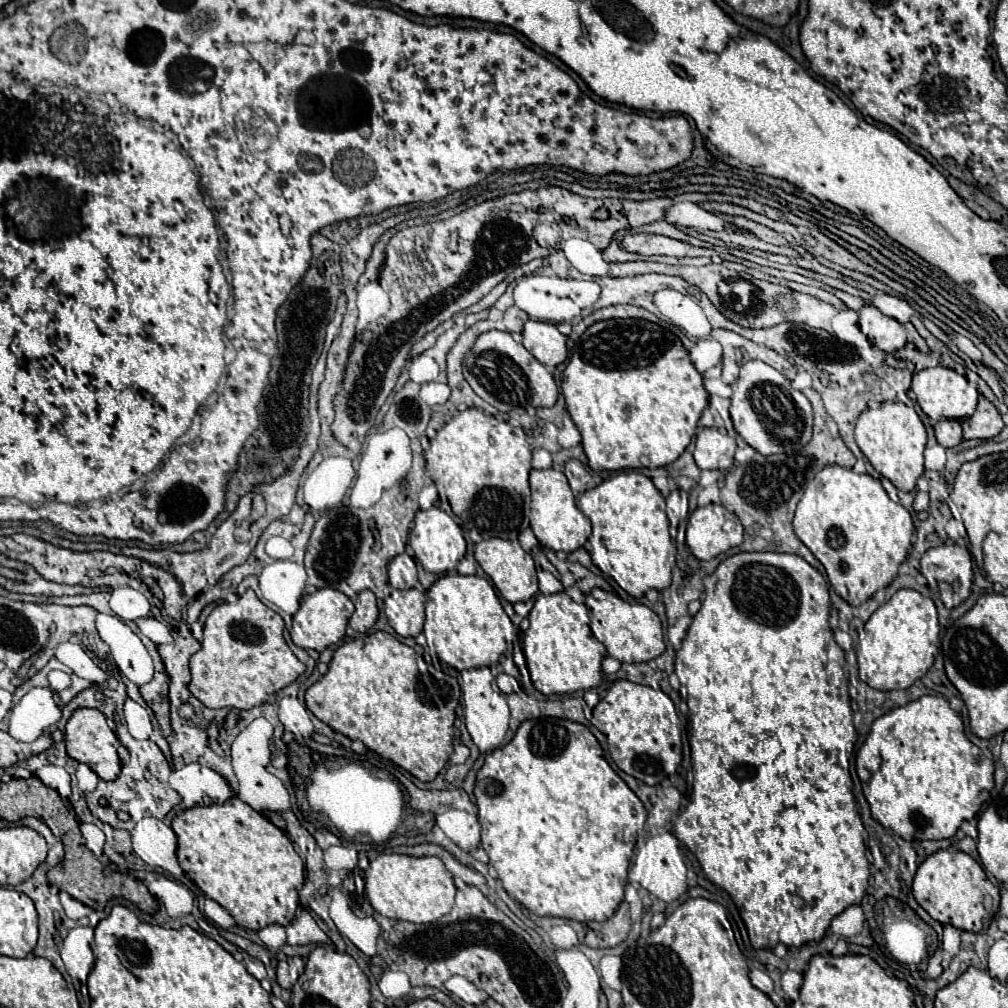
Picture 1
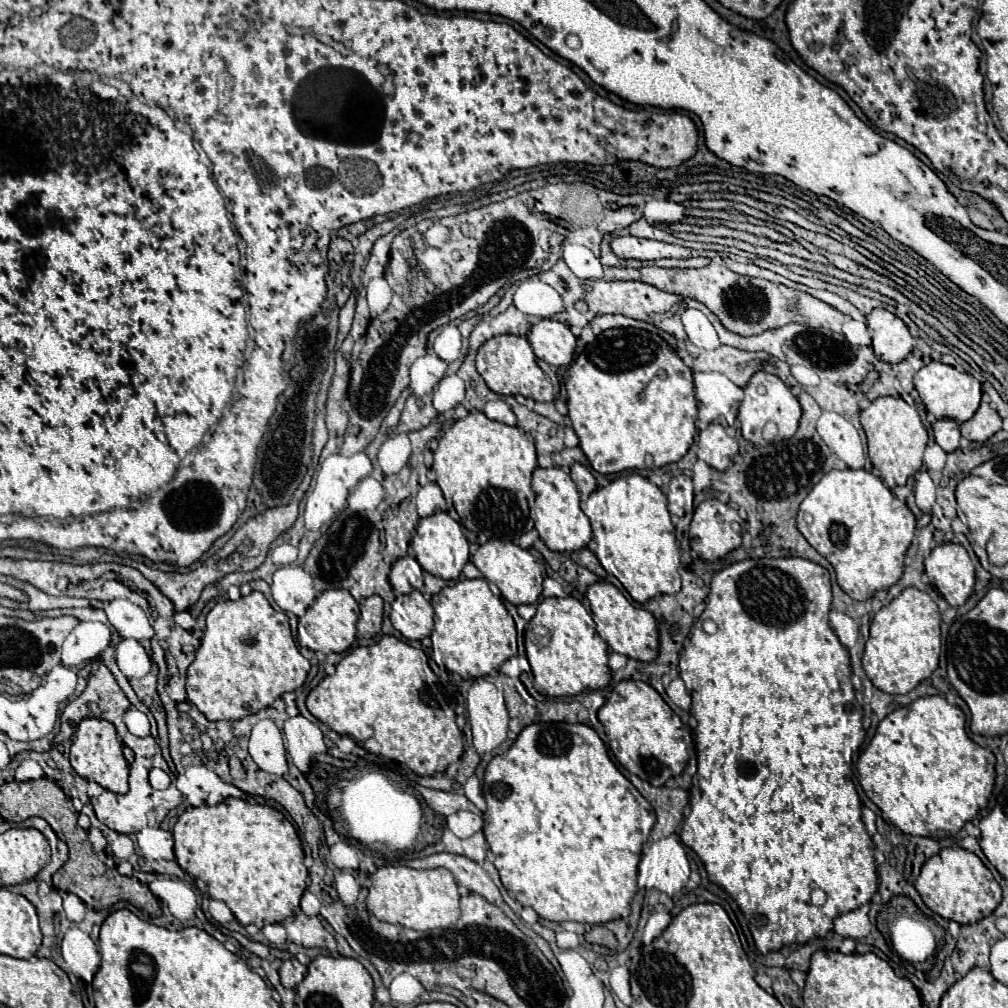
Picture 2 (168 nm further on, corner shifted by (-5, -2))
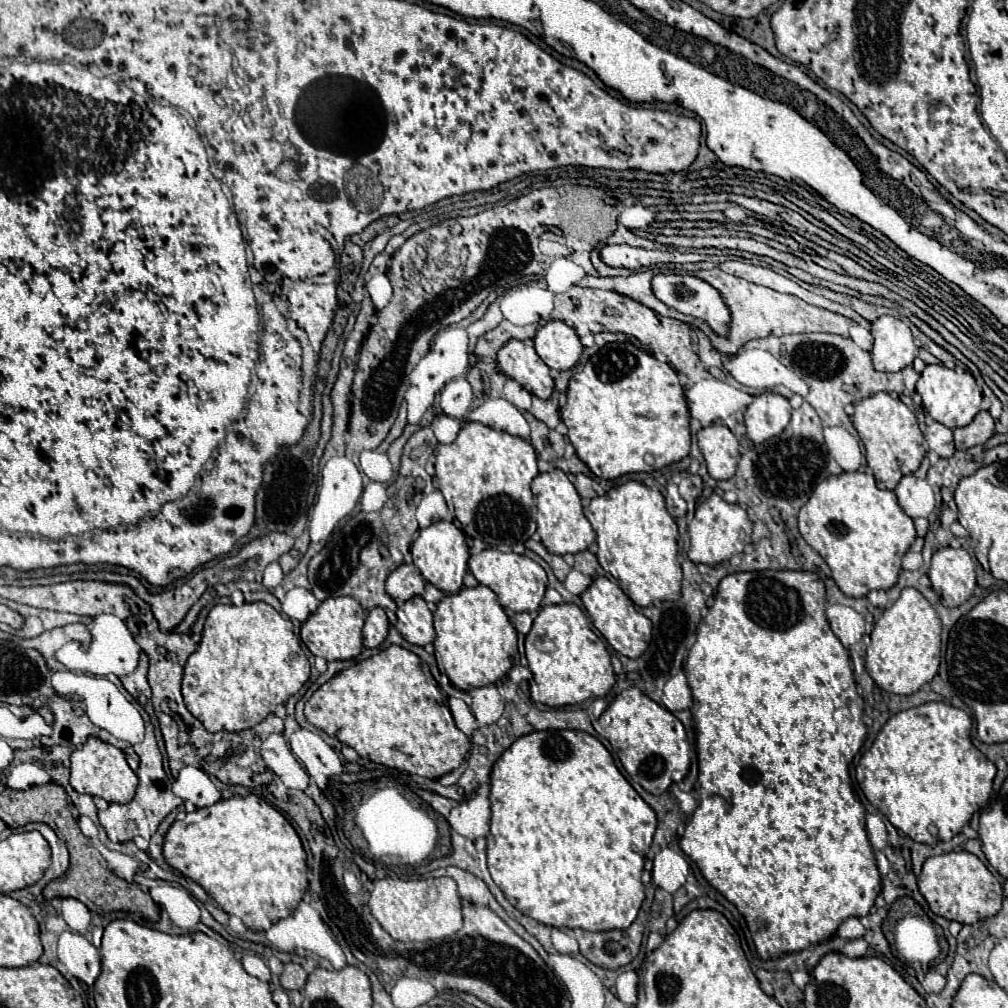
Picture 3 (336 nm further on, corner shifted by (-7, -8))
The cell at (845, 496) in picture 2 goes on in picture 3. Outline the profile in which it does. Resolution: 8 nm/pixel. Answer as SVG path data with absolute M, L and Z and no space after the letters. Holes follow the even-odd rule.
M842 472L816 486L798 514L802 538L826 560L836 586L850 598L896 584L902 556L916 538L914 522L900 510L892 490L880 490L870 472Z

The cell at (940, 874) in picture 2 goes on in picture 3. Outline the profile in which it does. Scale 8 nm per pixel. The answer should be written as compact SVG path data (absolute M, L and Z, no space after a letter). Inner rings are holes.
M952 850L928 858L922 866L918 888L934 914L946 920L958 920L960 924L974 924L978 920L998 914L1004 896L1002 884L994 878L994 874L986 868L986 864L978 856L966 850L958 850L958 852Z

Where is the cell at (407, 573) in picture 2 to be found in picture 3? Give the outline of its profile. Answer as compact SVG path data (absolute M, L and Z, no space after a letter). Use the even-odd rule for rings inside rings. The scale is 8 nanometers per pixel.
M402 564L398 566L386 580L386 592L392 596L392 600L402 606L414 596L420 596L424 592L424 578L416 570L416 566Z

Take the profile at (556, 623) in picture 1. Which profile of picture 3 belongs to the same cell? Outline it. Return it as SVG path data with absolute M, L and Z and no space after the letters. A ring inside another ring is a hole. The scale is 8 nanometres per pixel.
M576 604L540 608L532 630L526 634L526 658L535 682L530 685L531 699L551 708L565 708L582 704L588 698L602 698L616 682L604 642L594 634L588 616Z

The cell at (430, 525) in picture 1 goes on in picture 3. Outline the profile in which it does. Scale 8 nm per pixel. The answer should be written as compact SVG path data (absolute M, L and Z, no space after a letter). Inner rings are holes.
M434 522L428 528L422 528L416 536L416 540L412 542L412 558L414 558L414 566L420 570L420 574L434 584L438 590L446 592L446 594L456 594L462 588L462 580L464 574L468 570L468 544L466 544L466 536L452 524L452 522Z

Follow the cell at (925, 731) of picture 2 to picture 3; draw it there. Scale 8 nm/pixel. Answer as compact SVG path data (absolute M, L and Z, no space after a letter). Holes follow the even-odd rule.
M926 702L894 714L878 732L872 748L860 758L860 764L856 766L858 786L868 802L914 842L950 841L970 822L976 810L986 806L996 776L996 766L970 742L970 730L970 716L944 702Z

